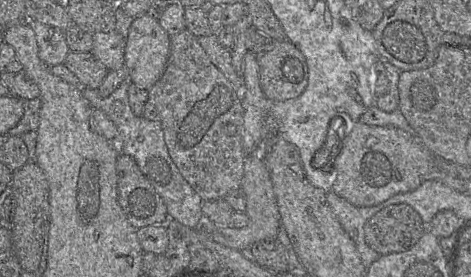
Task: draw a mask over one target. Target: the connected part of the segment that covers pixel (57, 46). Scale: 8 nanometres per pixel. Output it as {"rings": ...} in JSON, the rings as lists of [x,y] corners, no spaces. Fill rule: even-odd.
{"rings":[[[38,21],[28,23],[36,35],[40,59],[49,67],[63,64],[70,52],[64,31]]]}

